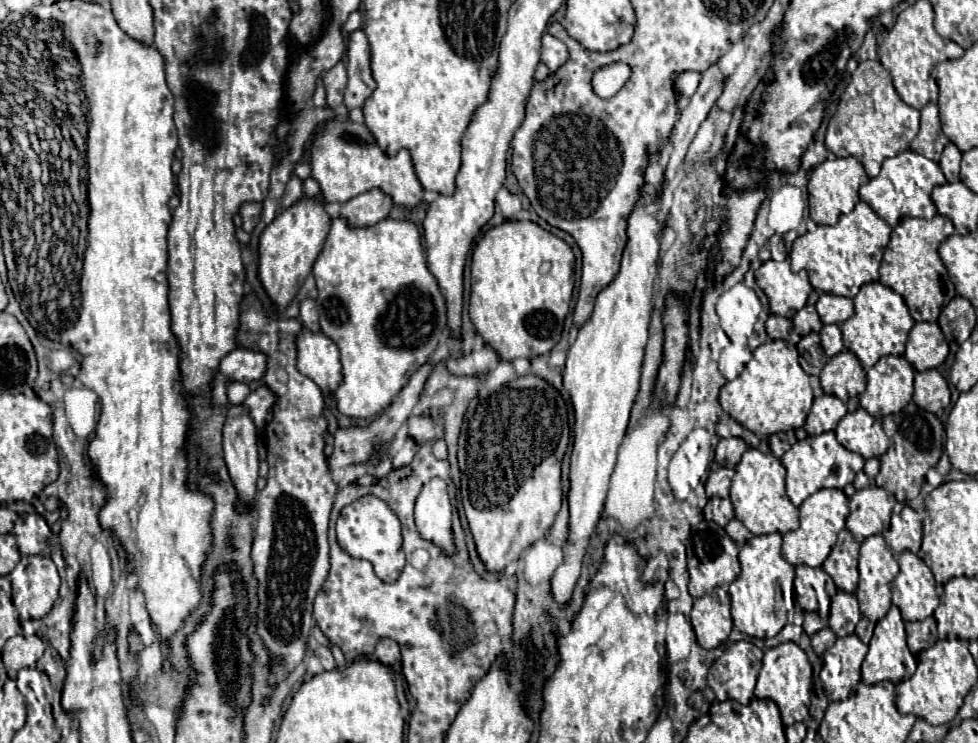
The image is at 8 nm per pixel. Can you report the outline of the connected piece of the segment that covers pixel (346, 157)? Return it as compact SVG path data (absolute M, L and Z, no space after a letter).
M331 118L319 126L317 136L313 138L313 144L309 148L309 164L311 176L319 182L321 194L329 202L343 204L349 198L371 188L381 188L383 192L391 194L395 204L409 208L417 206L423 200L423 186L413 172L411 154L407 150L399 150L395 156L387 156L371 136L369 128L349 118Z

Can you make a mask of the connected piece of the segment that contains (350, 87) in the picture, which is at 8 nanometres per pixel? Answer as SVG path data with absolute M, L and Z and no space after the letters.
M361 28L349 34L347 72L349 82L345 90L345 106L347 110L351 110L355 106L363 106L363 102L375 90L375 80L371 76L371 48Z

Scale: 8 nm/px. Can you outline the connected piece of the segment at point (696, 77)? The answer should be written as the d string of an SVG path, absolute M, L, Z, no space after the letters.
M683 72L683 74L675 76L675 88L683 98L689 98L697 90L699 80L701 80L699 72Z

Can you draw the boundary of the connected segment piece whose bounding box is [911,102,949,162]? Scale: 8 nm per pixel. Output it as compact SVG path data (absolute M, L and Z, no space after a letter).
M929 102L921 110L921 130L915 136L915 140L911 142L911 150L927 156L933 162L939 162L939 156L941 156L943 148L947 146L947 142L949 142L949 138L941 130L937 104Z

